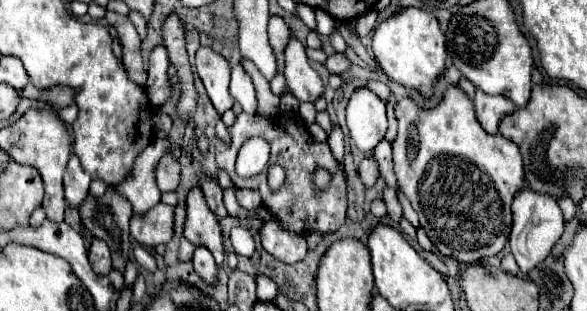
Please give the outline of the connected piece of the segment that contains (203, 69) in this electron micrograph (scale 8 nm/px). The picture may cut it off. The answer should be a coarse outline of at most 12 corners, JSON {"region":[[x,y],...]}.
{"region":[[198,48],[196,70],[218,110],[234,106],[230,64]]}

